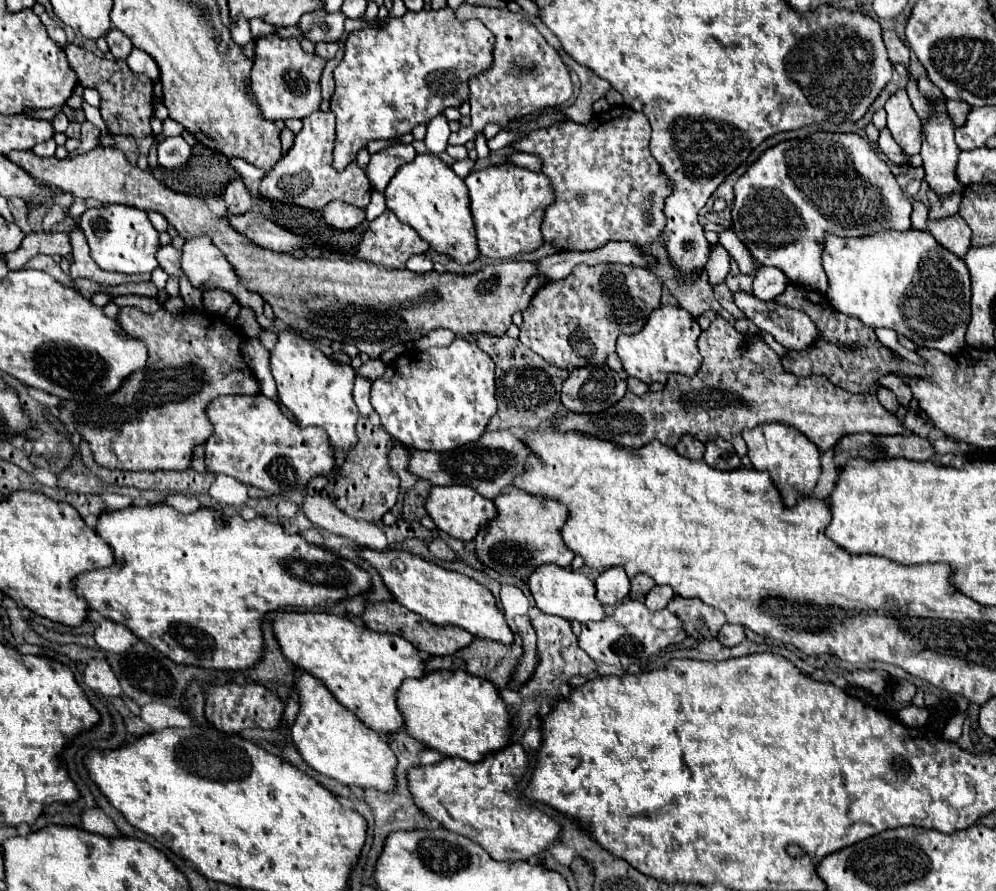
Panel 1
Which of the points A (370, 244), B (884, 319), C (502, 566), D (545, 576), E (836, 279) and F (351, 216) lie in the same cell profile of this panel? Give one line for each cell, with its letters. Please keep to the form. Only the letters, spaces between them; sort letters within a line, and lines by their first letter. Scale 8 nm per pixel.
A
B E
C
D
F

